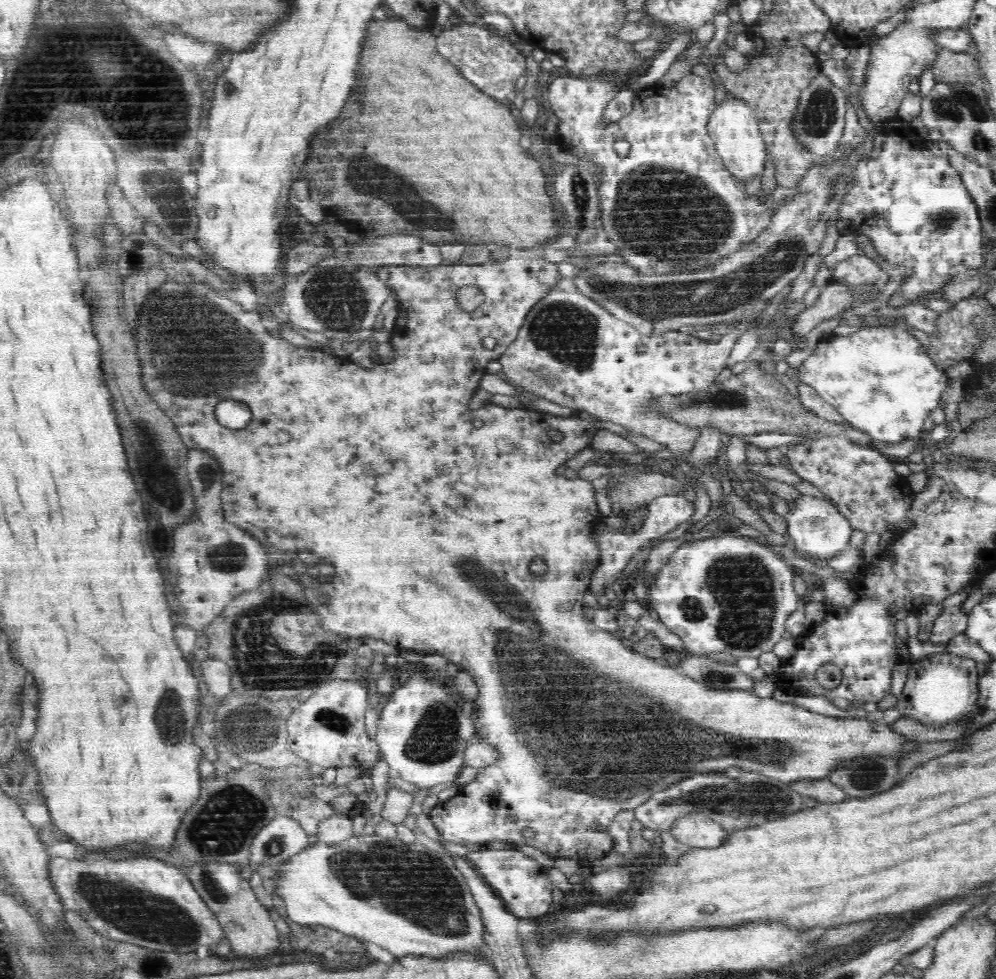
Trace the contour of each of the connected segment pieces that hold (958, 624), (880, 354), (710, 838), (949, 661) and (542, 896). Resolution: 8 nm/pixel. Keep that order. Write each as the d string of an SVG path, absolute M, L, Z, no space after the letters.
M959 606L943 607L942 612L934 621L929 641L933 646L947 643L951 638L959 634L965 634L967 627L967 615L962 612Z
M899 321L892 326L864 326L844 336L824 336L817 342L812 355L798 369L798 390L804 409L834 427L864 432L876 445L896 446L919 438L924 420L942 404L942 394L948 384L945 372L930 357L926 346L912 332L908 332L908 326Z
M694 814L676 822L670 833L692 849L718 848L732 838L732 833L722 825L707 816Z
M934 653L911 661L908 680L895 704L904 717L912 717L933 727L955 722L960 716L977 710L979 701L978 660L954 654Z
M486 848L480 852L468 852L466 861L476 870L476 875L494 892L500 899L504 909L519 919L538 919L542 914L548 912L550 904L556 904L552 900L550 890L553 889L546 878L546 870L540 866L538 861L524 856L518 850L512 848Z

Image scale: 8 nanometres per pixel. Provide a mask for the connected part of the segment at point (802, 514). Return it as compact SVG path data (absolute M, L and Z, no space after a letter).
M802 495L795 504L789 504L789 507L789 515L785 516L788 525L787 535L795 550L806 552L810 556L810 560L828 562L851 548L850 538L852 538L852 532L855 529L850 521L826 499Z

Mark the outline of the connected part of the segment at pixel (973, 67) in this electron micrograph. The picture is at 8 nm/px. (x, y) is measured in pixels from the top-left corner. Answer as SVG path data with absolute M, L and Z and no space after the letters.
M946 48L940 52L932 67L936 83L976 84L979 82L978 60L974 54L952 51Z

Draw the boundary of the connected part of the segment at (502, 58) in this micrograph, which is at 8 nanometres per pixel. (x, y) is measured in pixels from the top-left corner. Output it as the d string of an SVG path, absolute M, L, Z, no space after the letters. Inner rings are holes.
M462 21L449 30L438 32L436 48L438 55L444 56L444 59L458 67L468 80L499 101L508 101L516 88L516 80L526 74L525 57L514 44L507 37L494 36L488 29L478 26L476 23ZM448 38L462 52L448 52Z

